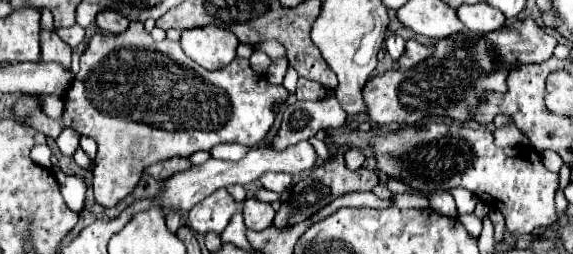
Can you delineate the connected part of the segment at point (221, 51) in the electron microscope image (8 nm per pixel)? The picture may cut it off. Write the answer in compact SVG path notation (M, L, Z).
M207 25L185 29L181 33L181 47L187 57L205 69L221 69L235 59L235 49L239 39L231 31Z

